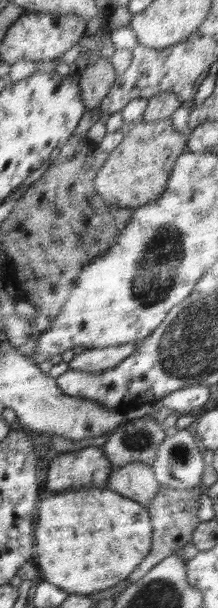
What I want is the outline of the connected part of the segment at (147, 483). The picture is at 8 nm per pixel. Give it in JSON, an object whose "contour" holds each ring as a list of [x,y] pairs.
{"contour":[[[133,462],[113,468],[107,478],[107,486],[147,507],[157,496],[160,482],[150,465]]]}

